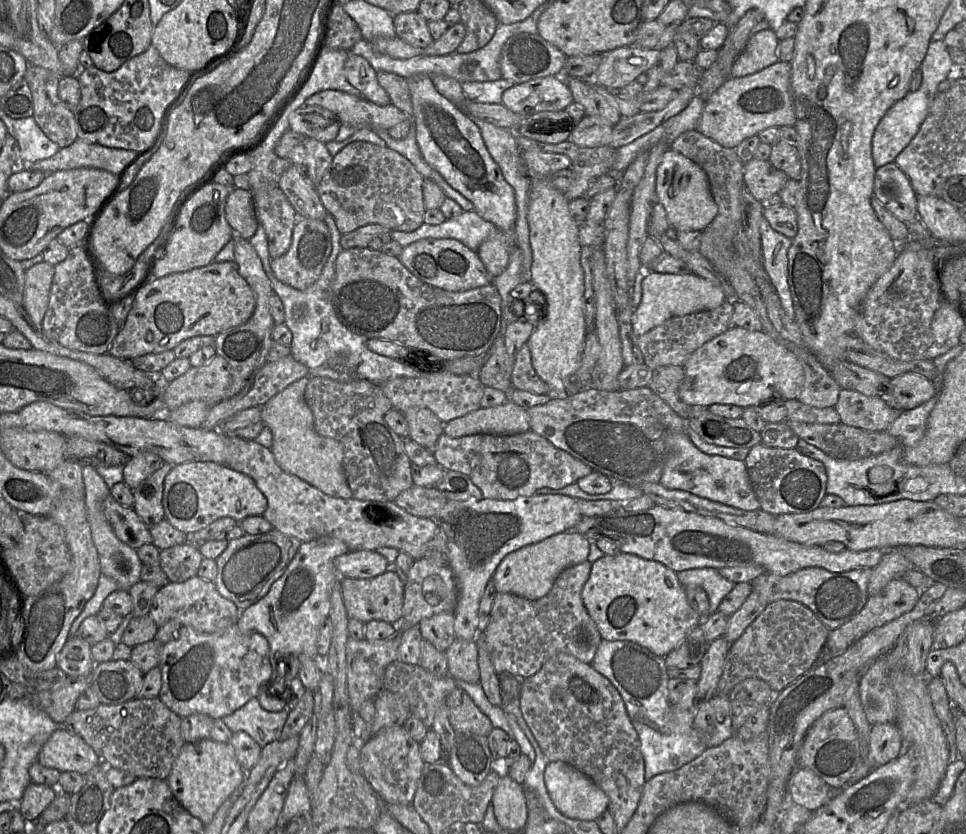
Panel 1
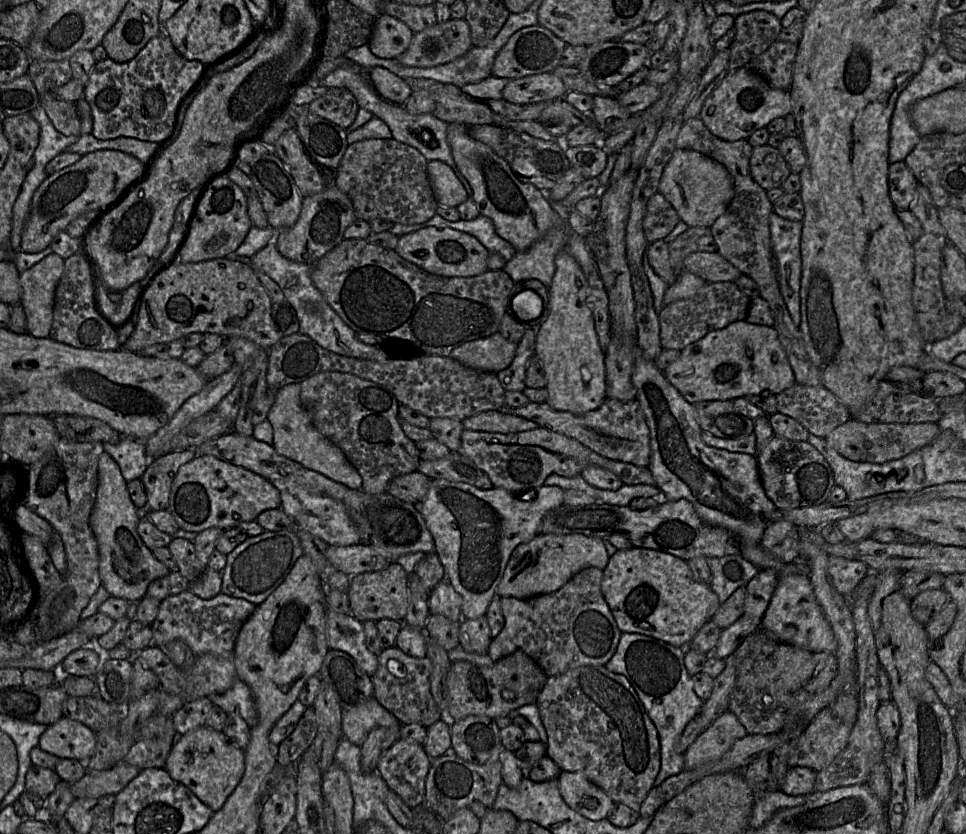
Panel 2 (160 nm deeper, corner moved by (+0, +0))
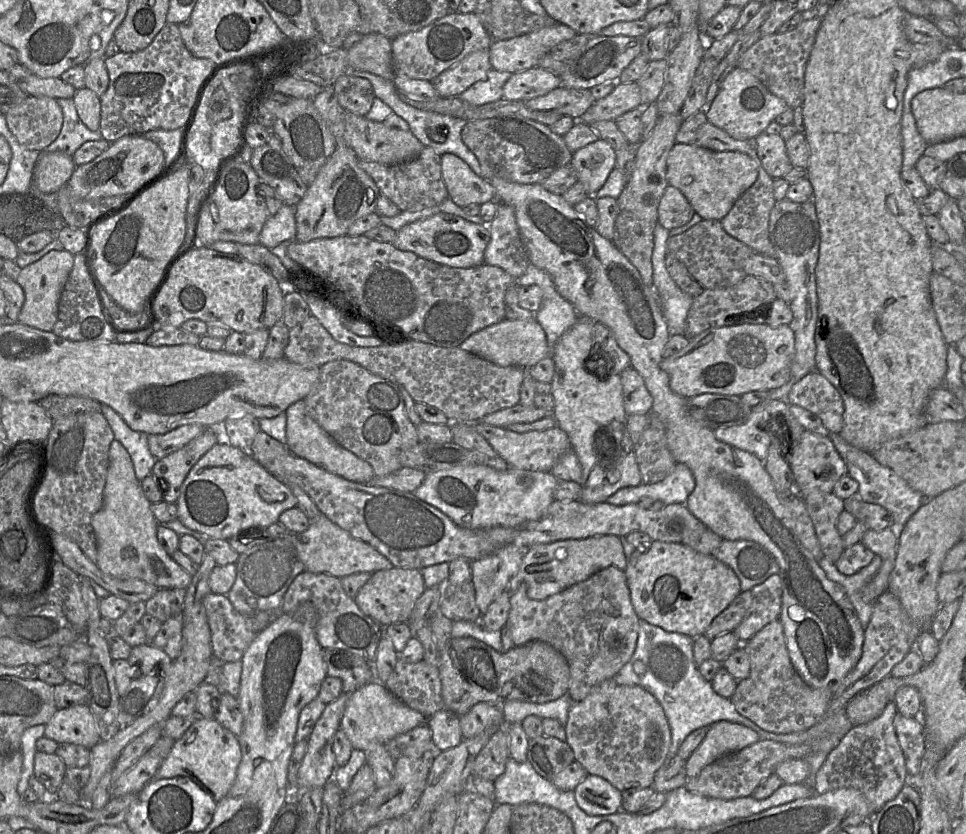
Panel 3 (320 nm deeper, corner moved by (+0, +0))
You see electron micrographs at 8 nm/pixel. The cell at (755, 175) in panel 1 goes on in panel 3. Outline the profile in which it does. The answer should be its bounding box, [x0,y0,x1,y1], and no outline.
[755,133,792,179]

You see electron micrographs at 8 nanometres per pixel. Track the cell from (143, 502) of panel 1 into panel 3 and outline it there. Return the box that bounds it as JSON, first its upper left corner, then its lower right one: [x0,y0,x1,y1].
[151,427,222,501]

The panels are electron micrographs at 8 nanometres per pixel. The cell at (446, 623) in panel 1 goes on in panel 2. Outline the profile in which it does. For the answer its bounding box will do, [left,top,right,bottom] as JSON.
[428,578,462,622]

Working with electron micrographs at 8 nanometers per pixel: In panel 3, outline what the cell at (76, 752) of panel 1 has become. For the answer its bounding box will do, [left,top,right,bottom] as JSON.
[44,703,100,749]

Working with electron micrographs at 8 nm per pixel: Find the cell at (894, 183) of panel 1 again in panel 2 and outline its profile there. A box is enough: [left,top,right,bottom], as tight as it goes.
[888,161,918,211]

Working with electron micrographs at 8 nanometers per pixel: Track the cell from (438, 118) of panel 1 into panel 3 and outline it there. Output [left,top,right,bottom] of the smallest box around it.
[489,175,865,693]

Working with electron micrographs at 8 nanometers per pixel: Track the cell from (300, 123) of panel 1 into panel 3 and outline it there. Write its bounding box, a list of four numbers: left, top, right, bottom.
[332,75,375,116]

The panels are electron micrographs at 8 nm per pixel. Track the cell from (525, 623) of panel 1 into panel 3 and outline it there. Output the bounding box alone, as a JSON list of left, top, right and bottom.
[506,566,640,702]

